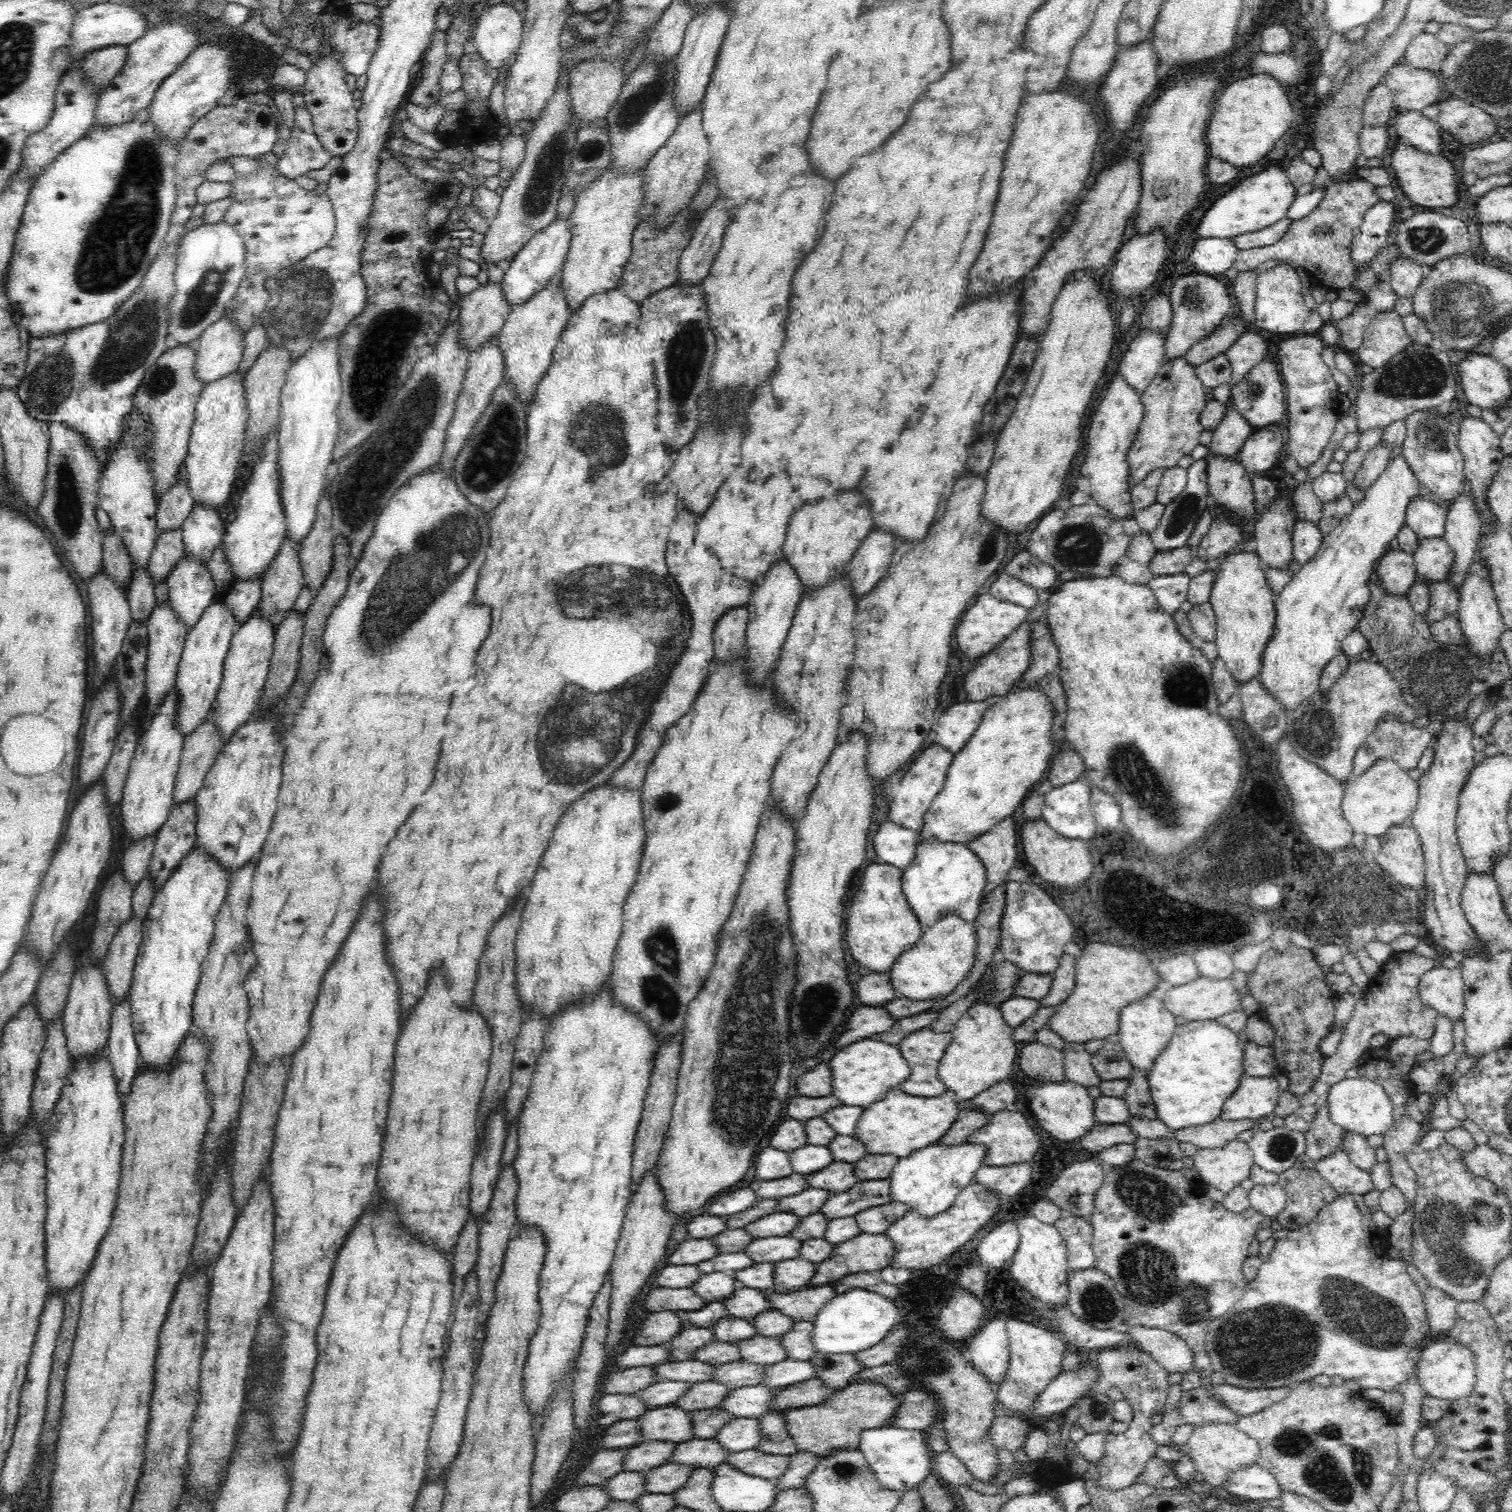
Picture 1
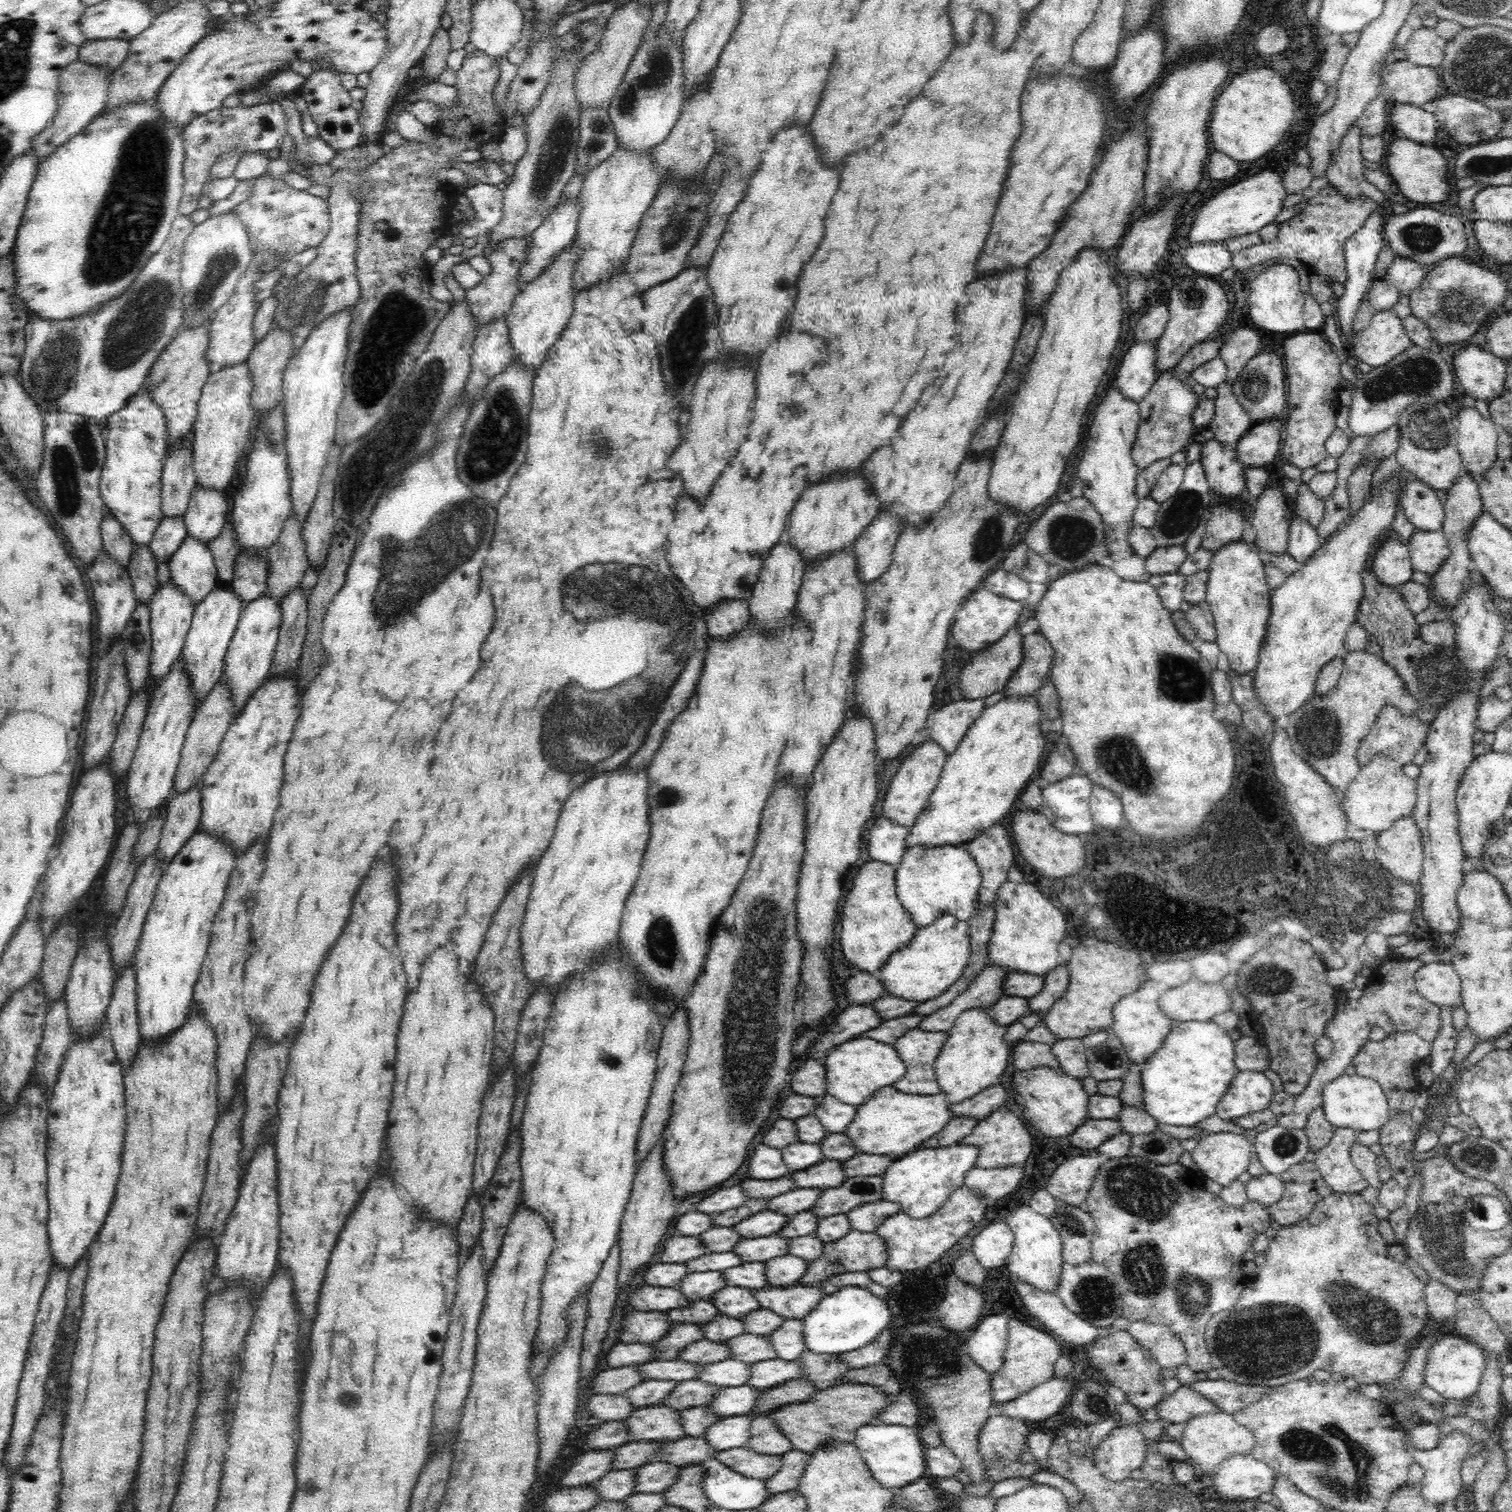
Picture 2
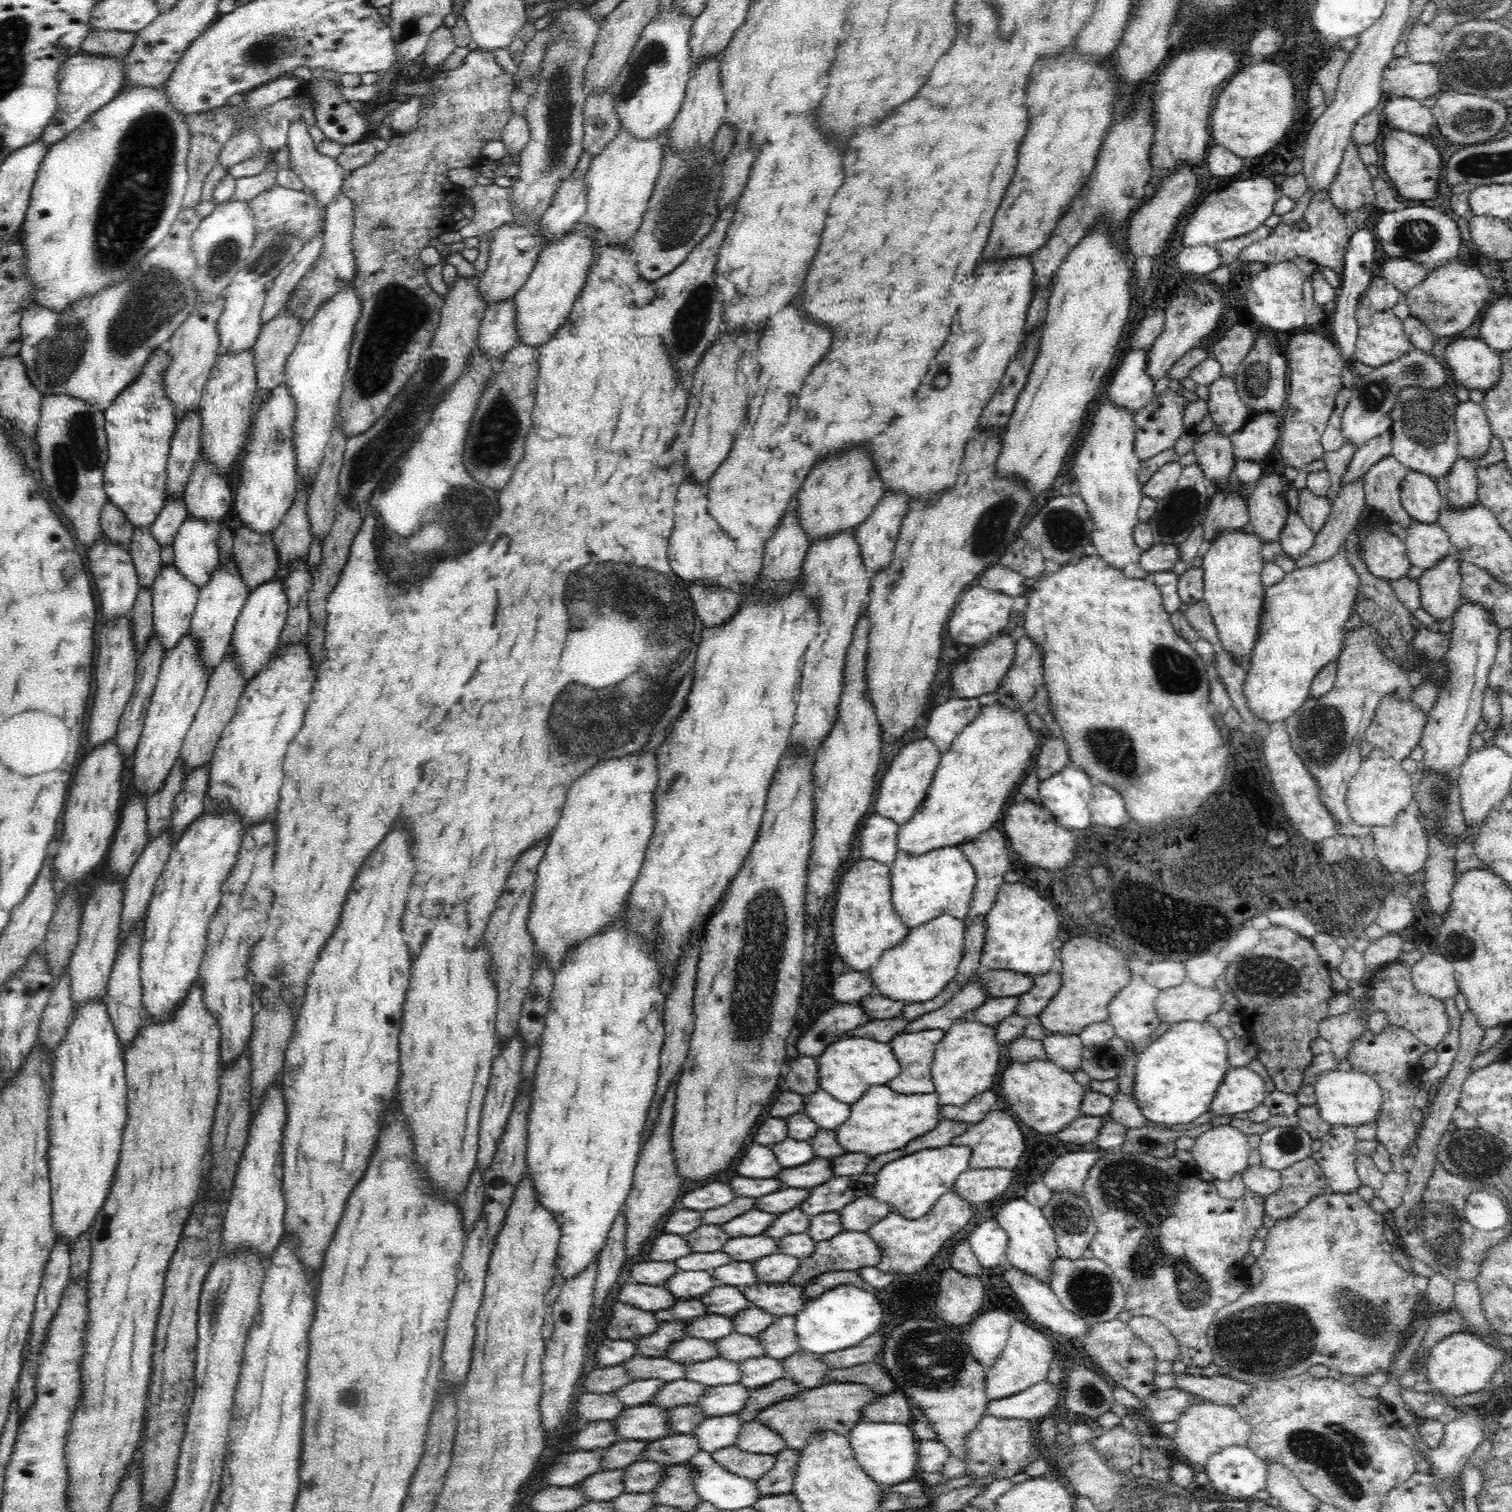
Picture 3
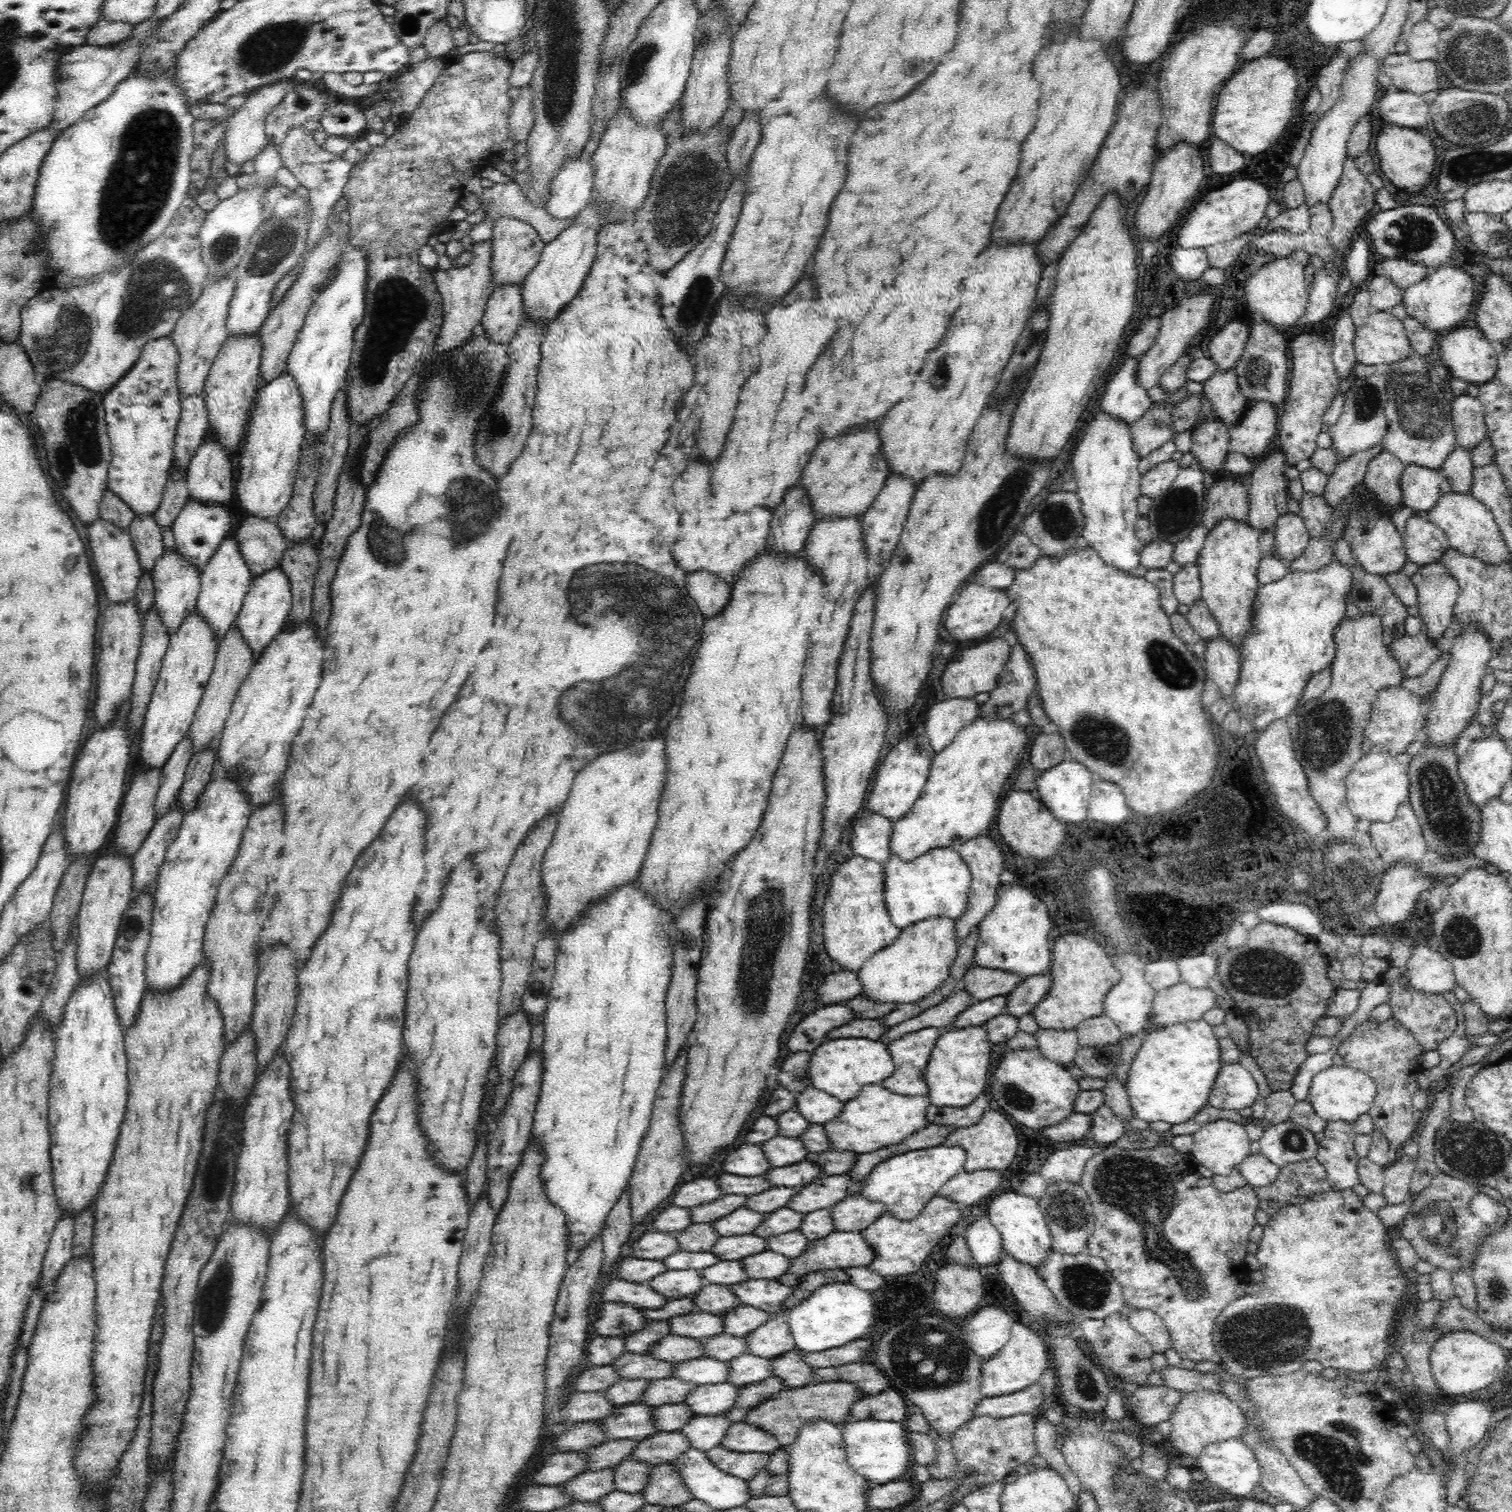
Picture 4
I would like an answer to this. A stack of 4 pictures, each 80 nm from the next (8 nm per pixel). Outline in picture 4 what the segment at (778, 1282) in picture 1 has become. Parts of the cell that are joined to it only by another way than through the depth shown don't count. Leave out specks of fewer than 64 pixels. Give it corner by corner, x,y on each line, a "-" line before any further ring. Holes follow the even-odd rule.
770,1249
745,1256
739,1261
743,1264
744,1272
749,1278
764,1280
777,1280
788,1270
791,1263
791,1259

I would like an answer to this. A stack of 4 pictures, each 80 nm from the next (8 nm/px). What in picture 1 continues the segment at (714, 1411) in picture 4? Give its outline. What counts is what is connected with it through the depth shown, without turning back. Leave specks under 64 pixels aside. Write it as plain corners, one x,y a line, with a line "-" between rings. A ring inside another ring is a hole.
764,1385
735,1387
728,1391
720,1407
734,1417
759,1419
772,1412
770,1401
777,1390

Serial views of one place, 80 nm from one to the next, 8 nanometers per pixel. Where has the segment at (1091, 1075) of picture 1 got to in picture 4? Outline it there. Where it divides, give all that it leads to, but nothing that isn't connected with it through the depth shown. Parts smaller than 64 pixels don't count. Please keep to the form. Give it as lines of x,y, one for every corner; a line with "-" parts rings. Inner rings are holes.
1038,1027
1034,1035
1044,1058
1061,1063
1066,1068
1073,1063
1076,1051
1080,1047
1078,1044
1078,1035
1074,1029
1046,1030

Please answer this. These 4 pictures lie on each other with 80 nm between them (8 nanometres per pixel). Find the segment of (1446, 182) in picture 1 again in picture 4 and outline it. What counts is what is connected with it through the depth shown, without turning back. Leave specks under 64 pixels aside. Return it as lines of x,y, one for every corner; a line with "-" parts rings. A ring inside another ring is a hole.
1377,122
1382,126
1376,136
1376,154
1382,172
1393,184
1410,194
1420,192
1430,182
1431,172
1436,162
1436,144
1419,129
1402,127
1395,124

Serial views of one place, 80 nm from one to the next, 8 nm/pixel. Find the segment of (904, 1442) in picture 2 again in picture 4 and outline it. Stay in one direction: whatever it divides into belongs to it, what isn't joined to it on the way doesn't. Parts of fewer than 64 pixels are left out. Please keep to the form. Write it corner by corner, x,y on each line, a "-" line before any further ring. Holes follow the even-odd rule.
857,1420
842,1427
843,1445
848,1464
872,1484
886,1484
890,1481
904,1480
908,1477
908,1468
912,1464
912,1447
908,1441
908,1432
904,1422
886,1422
882,1420

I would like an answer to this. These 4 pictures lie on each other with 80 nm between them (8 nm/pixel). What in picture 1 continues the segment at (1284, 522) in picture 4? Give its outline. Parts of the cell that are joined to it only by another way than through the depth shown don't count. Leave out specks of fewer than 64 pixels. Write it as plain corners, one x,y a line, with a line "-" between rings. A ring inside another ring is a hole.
1297,519
1292,533
1293,558
1301,565
1308,564
1323,543
1322,533
1313,522

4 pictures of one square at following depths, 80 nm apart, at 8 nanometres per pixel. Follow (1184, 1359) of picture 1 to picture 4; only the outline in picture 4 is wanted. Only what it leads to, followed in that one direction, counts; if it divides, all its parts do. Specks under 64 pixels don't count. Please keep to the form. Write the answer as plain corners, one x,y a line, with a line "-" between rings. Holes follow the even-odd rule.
1132,1310
1129,1323
1152,1347
1154,1353
1165,1354
1172,1349
1170,1335
1164,1327
1163,1320
1152,1310

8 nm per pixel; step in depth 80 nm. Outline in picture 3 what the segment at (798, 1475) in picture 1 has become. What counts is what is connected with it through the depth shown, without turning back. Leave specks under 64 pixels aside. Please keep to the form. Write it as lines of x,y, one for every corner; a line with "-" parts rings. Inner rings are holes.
784,1449
775,1454
774,1458
773,1468
756,1481
756,1488
762,1497
790,1493
795,1479
799,1451

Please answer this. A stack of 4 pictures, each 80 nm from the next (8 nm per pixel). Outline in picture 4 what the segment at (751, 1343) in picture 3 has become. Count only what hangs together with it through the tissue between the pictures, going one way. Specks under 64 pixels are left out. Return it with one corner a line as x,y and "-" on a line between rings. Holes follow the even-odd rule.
718,1334
699,1339
704,1358
728,1362
732,1358
738,1358
742,1354
750,1354
743,1337
736,1337
728,1334

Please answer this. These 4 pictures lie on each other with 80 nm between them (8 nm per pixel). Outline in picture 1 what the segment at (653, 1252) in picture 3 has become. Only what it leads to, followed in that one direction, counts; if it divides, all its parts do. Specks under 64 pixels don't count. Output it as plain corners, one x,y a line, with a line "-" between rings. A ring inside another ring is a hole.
692,1238
680,1242
676,1246
676,1250
668,1256
669,1264
677,1265
695,1265
703,1260
710,1260
714,1256
718,1256
719,1250
717,1246
710,1240
705,1238

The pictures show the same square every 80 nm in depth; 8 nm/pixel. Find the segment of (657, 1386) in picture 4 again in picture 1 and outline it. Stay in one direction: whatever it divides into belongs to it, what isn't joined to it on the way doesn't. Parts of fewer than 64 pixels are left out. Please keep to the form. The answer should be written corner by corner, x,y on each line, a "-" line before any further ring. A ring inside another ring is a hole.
714,1381
691,1383
690,1388
672,1405
685,1411
720,1407
726,1394
731,1390
732,1388
725,1384

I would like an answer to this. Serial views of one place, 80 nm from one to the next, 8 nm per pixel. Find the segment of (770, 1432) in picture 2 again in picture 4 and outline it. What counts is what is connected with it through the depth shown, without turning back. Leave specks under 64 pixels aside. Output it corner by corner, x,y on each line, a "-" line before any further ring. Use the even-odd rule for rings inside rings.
743,1421
735,1422
728,1428
721,1446
734,1452
761,1452
764,1454
772,1454
782,1447
774,1437
768,1435
768,1432
745,1424

